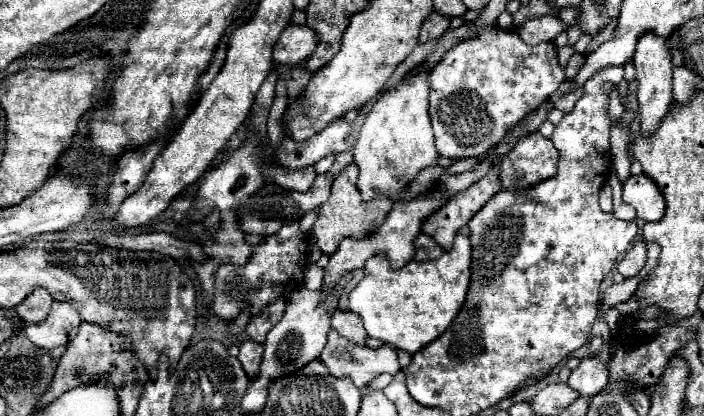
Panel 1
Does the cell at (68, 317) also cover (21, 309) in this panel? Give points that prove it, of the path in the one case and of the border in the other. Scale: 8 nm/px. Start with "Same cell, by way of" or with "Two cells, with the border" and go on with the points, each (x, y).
Two cells, with the border (23, 323), (43, 322), (46, 319), (46, 316), (48, 316), (48, 314), (50, 313), (50, 308), (52, 307), (53, 300)

